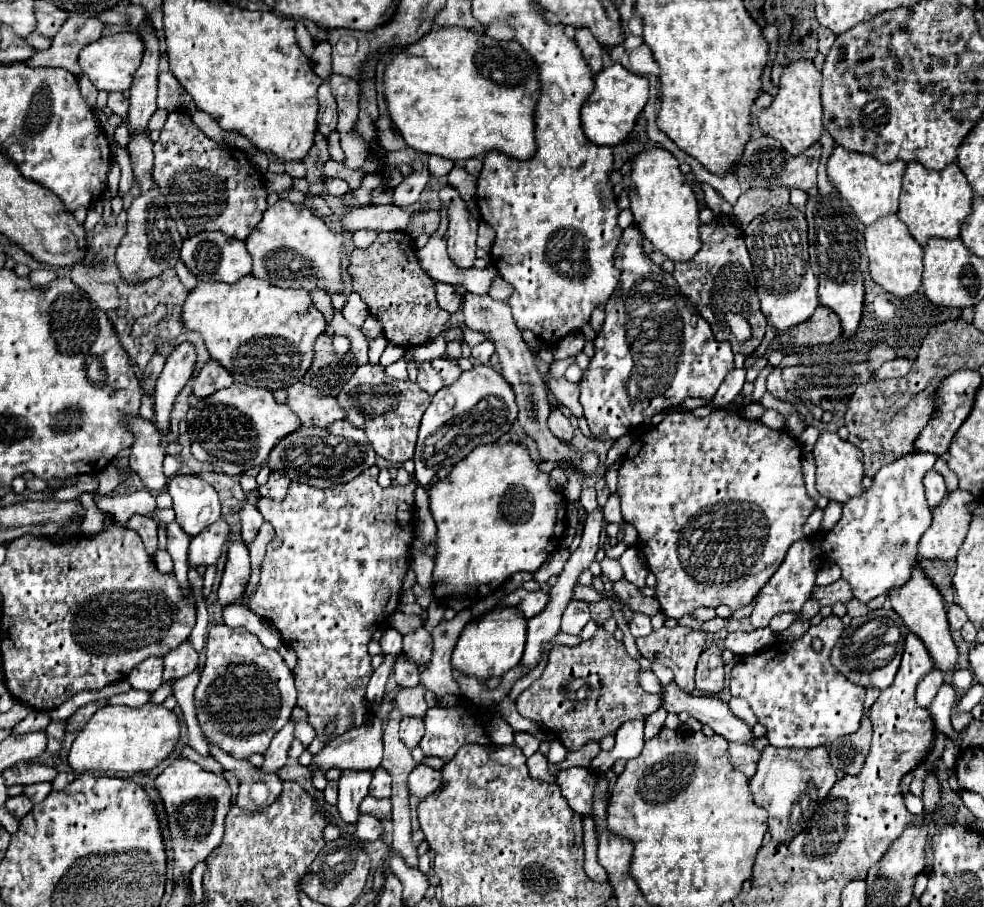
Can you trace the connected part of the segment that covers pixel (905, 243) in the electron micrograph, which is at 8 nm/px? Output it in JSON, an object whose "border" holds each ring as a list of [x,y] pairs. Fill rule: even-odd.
{"border":[[[887,215],[875,221],[865,231],[865,247],[869,255],[869,275],[883,291],[903,299],[919,291],[923,275],[923,247],[911,237],[909,229],[897,215]]]}

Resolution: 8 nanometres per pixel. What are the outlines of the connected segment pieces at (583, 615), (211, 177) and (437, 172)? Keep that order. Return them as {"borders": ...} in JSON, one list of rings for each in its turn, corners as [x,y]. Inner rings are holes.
{"borders":[[[[571,601],[569,607],[563,613],[561,631],[563,633],[571,633],[571,635],[579,635],[589,619],[591,619],[589,605],[585,601]]],[[[181,111],[169,113],[153,151],[153,179],[159,183],[161,193],[167,195],[169,213],[183,239],[201,231],[221,231],[245,241],[253,233],[267,209],[267,189],[243,151],[211,141]],[[173,139],[181,139],[177,149],[173,147]]],[[[431,155],[431,157],[429,157],[429,171],[431,171],[431,175],[435,175],[435,177],[447,175],[453,167],[455,167],[455,163],[449,161],[449,159],[443,159],[443,157],[437,157],[437,155]]]]}

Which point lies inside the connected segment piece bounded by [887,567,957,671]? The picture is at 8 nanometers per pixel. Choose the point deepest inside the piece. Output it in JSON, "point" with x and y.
{"point":[919,604]}

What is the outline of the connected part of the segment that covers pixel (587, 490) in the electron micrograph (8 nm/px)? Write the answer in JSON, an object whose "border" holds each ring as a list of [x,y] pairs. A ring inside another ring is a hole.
{"border":[[[589,485],[581,487],[581,505],[591,513],[597,507],[597,499],[595,499],[595,489],[591,489]]]}

